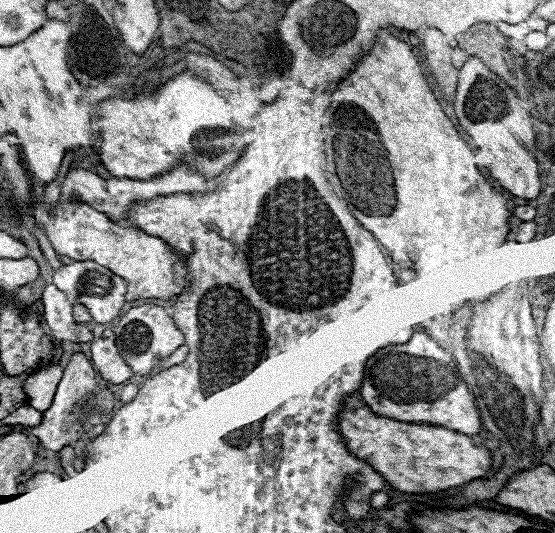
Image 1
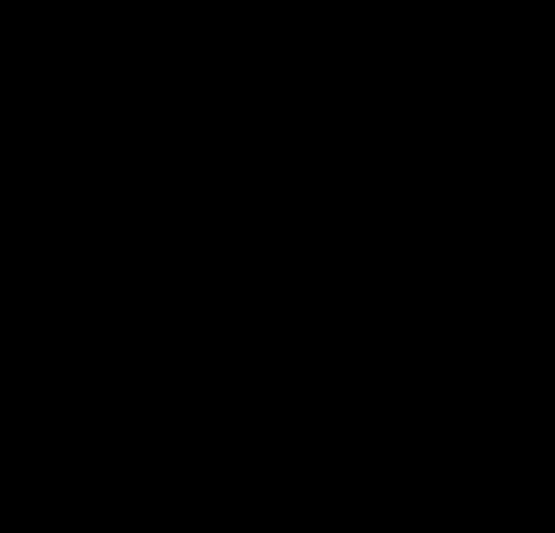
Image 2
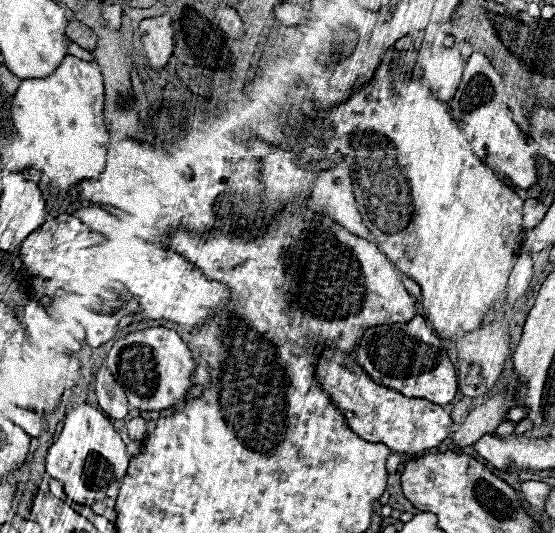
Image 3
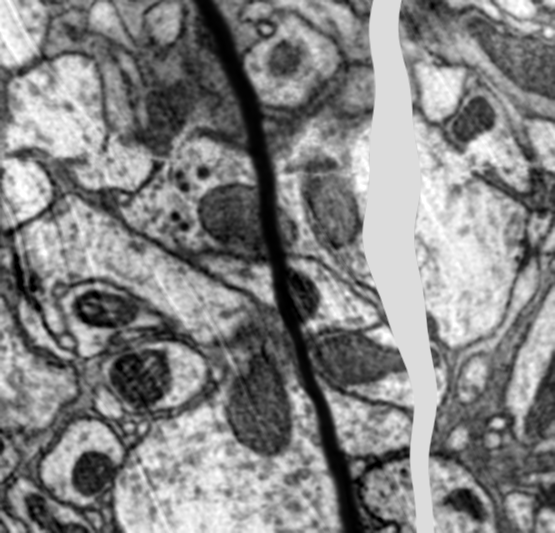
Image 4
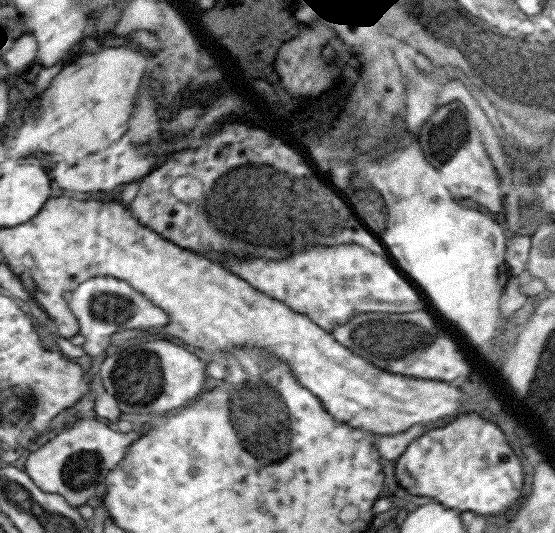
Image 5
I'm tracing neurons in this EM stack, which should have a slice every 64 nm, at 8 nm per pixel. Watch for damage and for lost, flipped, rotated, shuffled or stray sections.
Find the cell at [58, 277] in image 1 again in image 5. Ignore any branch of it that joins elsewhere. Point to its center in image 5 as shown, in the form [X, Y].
[105, 308]

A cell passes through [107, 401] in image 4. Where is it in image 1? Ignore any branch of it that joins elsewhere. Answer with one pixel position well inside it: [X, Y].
[106, 360]

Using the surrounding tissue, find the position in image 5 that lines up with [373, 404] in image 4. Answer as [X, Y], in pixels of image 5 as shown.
[422, 379]

